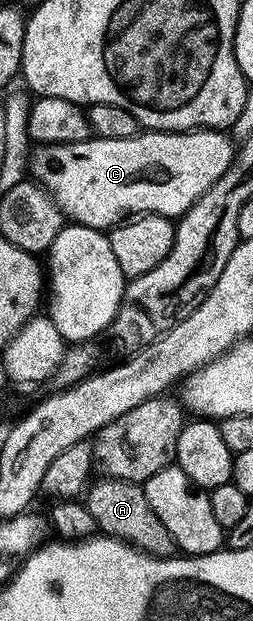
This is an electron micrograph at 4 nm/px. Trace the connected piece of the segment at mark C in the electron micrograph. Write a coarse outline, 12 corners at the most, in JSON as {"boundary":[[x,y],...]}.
{"boundary":[[223,130],[40,145],[73,224],[188,211],[232,164]]}

